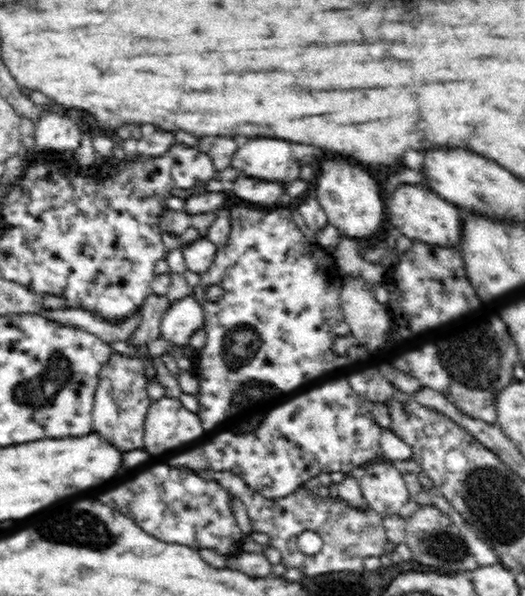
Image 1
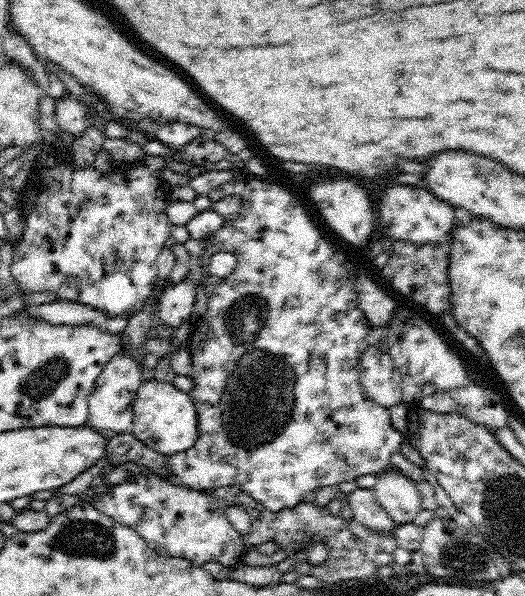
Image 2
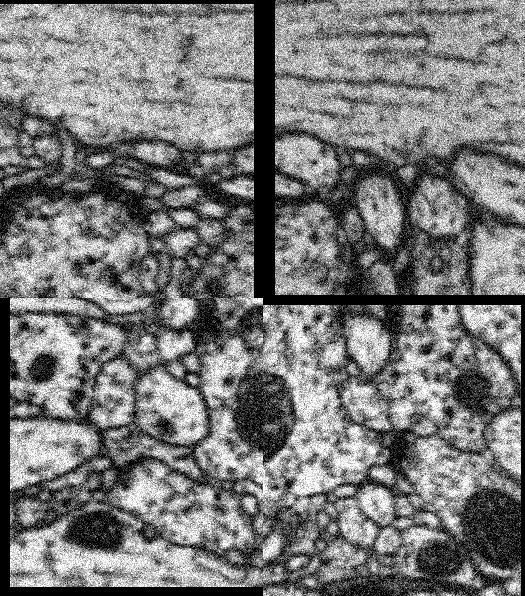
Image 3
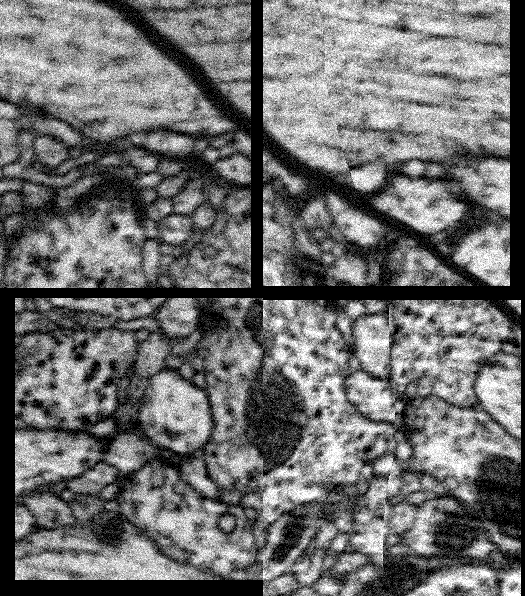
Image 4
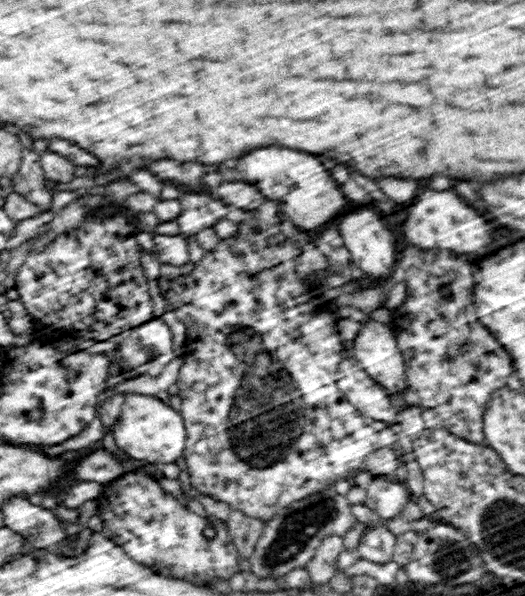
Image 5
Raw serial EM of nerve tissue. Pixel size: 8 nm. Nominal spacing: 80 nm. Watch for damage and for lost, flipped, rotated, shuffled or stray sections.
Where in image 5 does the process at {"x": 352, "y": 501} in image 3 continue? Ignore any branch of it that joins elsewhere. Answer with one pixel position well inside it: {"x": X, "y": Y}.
{"x": 377, "y": 545}

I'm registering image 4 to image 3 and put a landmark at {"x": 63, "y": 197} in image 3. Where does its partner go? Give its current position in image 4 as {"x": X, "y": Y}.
{"x": 66, "y": 196}

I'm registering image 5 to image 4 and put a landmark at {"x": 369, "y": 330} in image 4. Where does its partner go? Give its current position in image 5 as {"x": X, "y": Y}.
{"x": 367, "y": 328}

